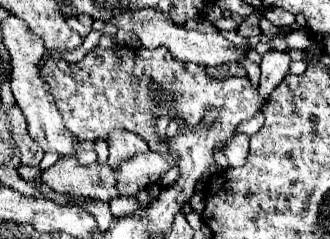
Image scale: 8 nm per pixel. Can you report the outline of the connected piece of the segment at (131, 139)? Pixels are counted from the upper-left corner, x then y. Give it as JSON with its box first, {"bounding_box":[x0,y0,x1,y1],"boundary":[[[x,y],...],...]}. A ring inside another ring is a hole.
{"bounding_box":[108,130,148,168],"boundary":[[[114,130],[108,138],[108,148],[110,148],[110,158],[108,158],[108,166],[116,168],[116,164],[122,164],[128,156],[136,156],[138,152],[148,152],[148,144],[132,134],[132,132],[124,132],[124,130]]]}

